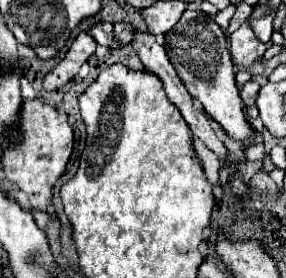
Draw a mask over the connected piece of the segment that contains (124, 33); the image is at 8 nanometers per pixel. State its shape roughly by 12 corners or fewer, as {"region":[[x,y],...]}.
{"region":[[130,22],[114,24],[116,38],[122,46],[132,42],[136,28]]}

